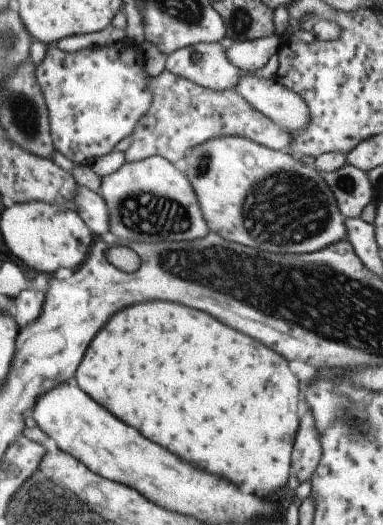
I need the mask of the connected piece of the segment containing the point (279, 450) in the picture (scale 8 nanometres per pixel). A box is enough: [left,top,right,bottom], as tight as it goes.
[75,301,301,497]

